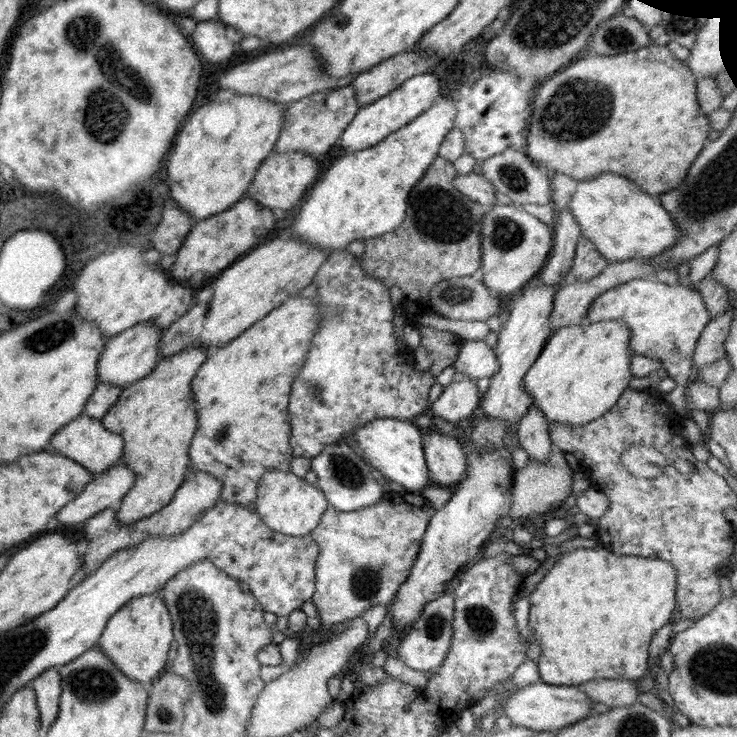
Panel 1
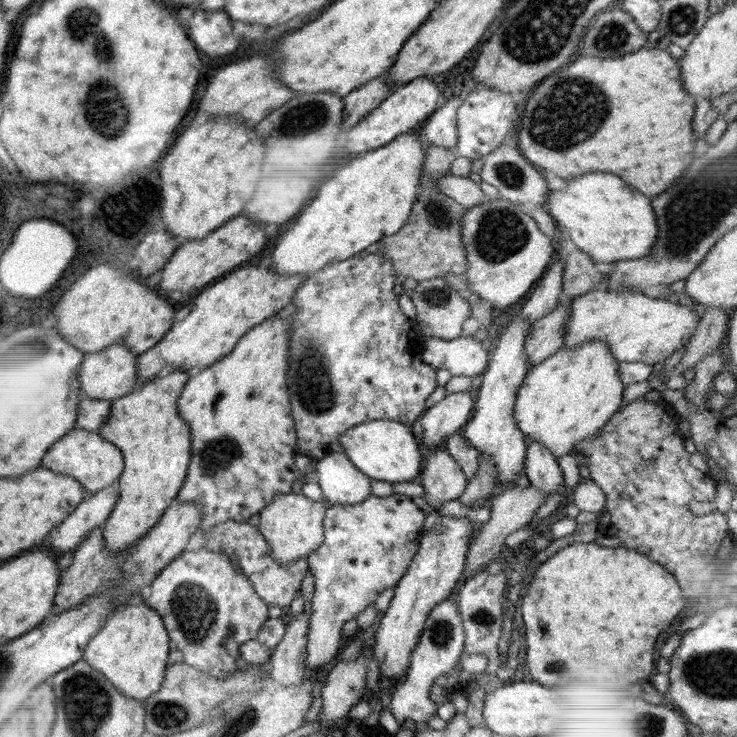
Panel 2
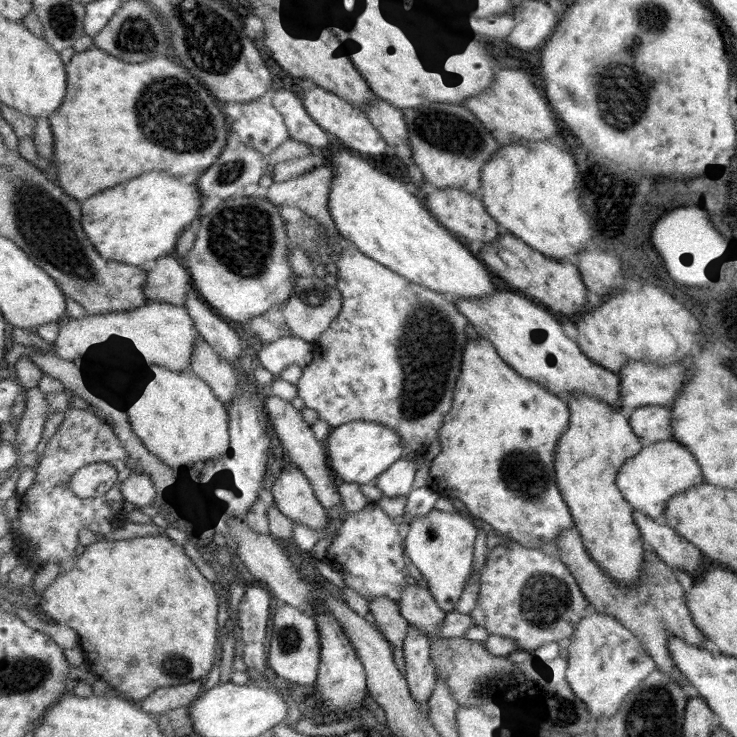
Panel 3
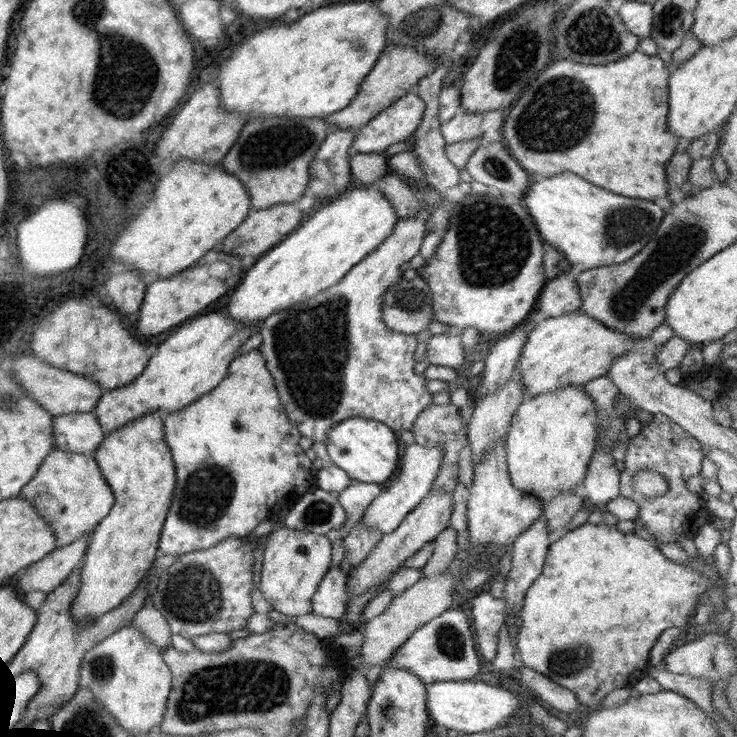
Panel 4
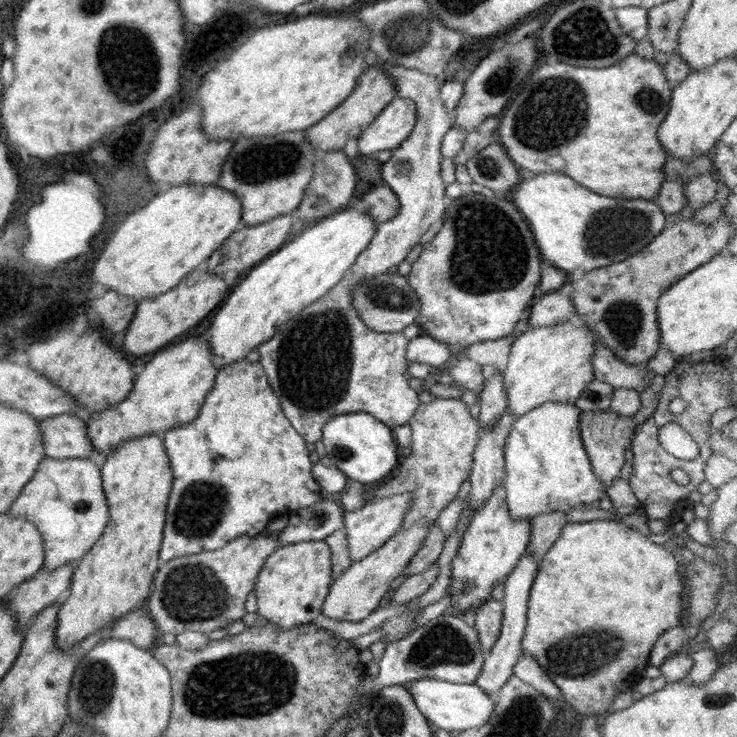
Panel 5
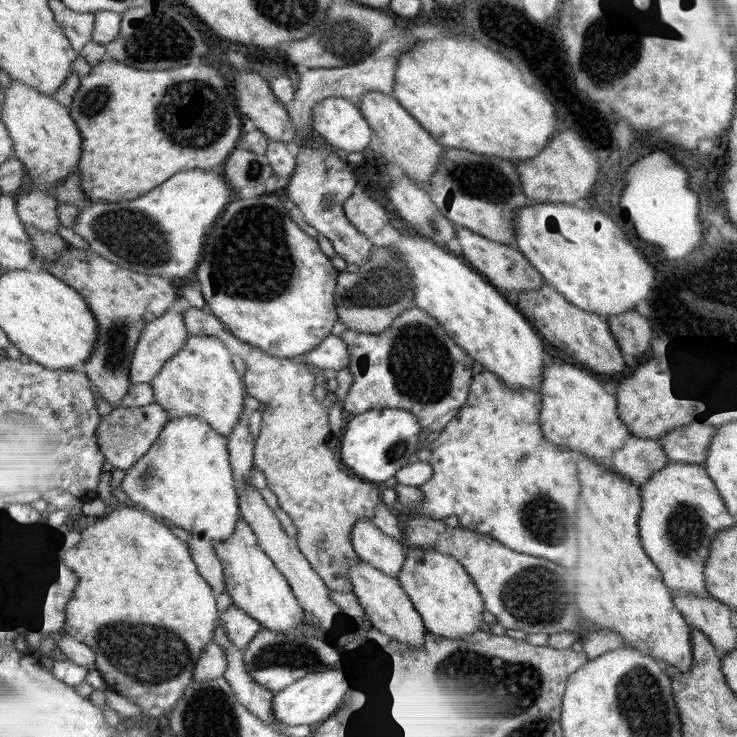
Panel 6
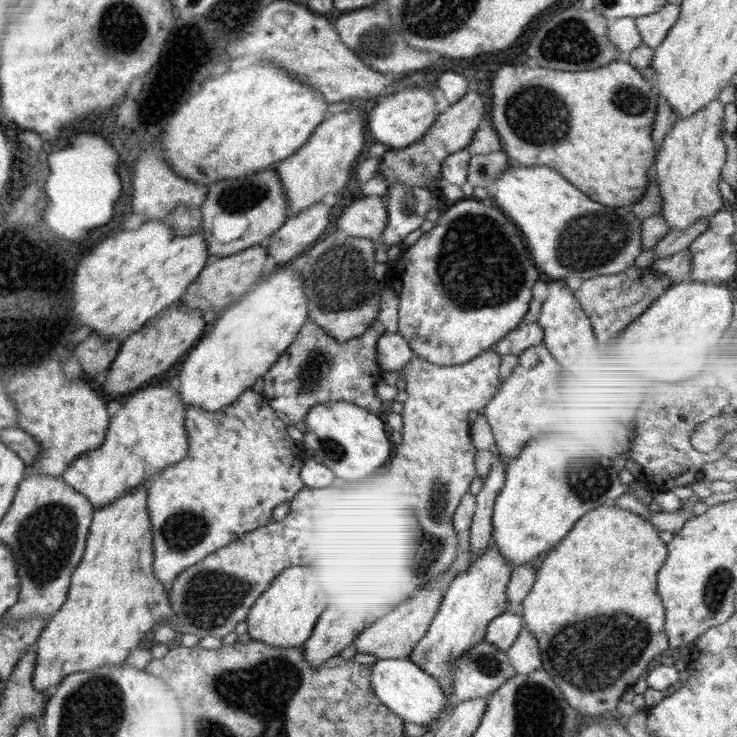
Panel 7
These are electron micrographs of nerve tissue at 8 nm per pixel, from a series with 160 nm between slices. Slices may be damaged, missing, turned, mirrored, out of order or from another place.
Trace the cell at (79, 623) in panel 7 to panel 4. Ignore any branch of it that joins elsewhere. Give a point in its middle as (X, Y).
(138, 462)

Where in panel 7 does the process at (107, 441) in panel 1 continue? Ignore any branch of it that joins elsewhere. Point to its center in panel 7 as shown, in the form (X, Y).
(47, 528)

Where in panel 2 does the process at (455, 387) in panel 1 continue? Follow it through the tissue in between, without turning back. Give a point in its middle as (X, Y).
(446, 418)

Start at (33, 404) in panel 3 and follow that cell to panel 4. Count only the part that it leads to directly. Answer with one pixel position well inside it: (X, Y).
(732, 478)

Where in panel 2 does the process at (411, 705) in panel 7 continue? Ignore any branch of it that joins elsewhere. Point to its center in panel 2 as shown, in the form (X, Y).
(525, 710)

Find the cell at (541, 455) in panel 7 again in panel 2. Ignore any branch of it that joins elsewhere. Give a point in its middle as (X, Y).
(575, 394)

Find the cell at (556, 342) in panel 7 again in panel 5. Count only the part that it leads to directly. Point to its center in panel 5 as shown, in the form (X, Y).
(607, 368)

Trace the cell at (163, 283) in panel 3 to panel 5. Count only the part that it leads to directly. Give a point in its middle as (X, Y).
(553, 309)

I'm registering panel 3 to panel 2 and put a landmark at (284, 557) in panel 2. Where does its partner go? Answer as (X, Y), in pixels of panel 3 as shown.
(452, 557)

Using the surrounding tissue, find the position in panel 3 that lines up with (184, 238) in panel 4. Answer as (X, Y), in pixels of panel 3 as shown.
(552, 238)

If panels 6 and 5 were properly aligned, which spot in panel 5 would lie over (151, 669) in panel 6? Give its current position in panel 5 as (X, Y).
(585, 669)

